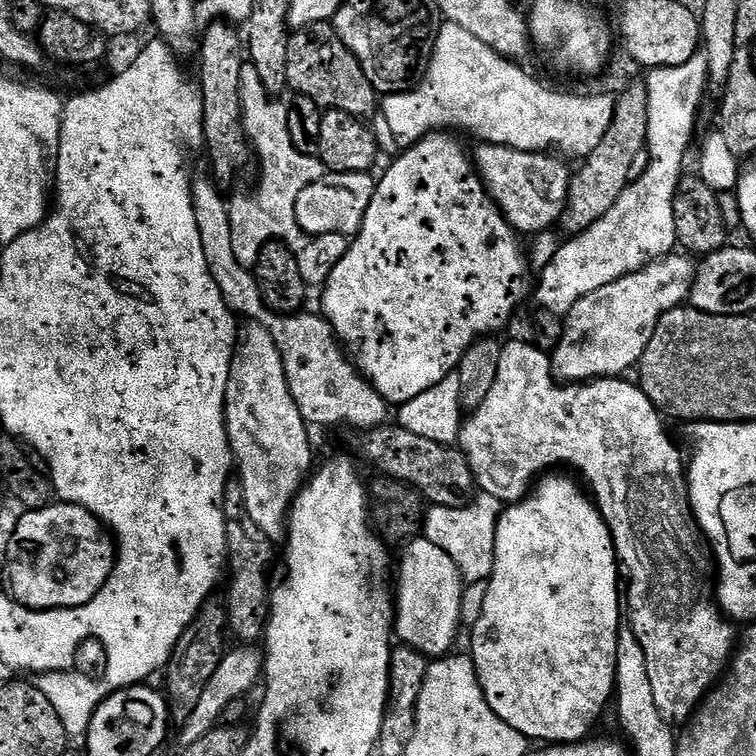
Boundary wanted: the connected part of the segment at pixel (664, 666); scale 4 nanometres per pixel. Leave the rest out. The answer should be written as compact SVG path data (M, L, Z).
M527 339L524 340L512 340L509 344L505 343L501 347L500 357L498 358L498 376L494 378L494 386L490 386L490 392L486 394L486 400L469 415L472 417L469 420L467 417L463 421L458 447L463 452L464 457L468 459L475 487L483 495L493 496L502 502L523 500L533 485L537 483L538 477L547 473L549 469L559 469L556 468L559 464L569 464L573 468L573 470L571 469L573 473L580 472L581 477L579 476L579 479L586 485L591 499L600 510L600 515L604 517L616 547L616 559L622 569L623 579L626 581L626 612L627 615L628 612L632 615L630 627L644 651L646 670L650 678L650 690L654 694L654 706L658 706L658 714L664 719L665 724L669 726L687 725L692 718L692 713L696 711L713 685L721 679L722 673L733 655L734 640L732 644L733 625L729 623L724 613L718 610L717 601L714 599L714 560L710 555L709 545L700 531L700 524L696 521L696 515L692 512L692 503L688 500L685 457L683 455L680 457L675 442L668 437L668 432L664 429L665 417L660 409L653 406L648 395L633 381L631 384L628 378L601 378L587 382L558 382L556 377L552 375L552 361L549 353L545 349L537 348Z

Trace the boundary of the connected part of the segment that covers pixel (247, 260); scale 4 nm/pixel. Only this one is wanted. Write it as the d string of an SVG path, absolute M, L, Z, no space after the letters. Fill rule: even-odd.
M251 62L242 66L240 75L240 113L244 115L244 133L248 135L251 147L260 155L260 185L253 192L240 192L228 200L230 214L230 238L234 242L234 258L243 268L255 269L258 254L269 240L282 240L298 258L298 270L310 286L323 286L328 275L342 262L350 243L342 234L322 234L311 236L298 226L298 195L308 185L326 174L324 164L317 155L301 153L290 136L288 104L280 98L273 98L262 86L258 70Z

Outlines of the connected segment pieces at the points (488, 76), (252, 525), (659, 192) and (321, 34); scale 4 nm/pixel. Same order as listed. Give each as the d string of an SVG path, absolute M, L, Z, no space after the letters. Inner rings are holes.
M441 23L432 51L432 61L420 83L409 92L393 92L383 97L384 124L389 134L400 143L401 149L412 147L432 132L455 130L457 133L469 132L477 136L477 141L510 146L514 150L555 150L565 157L587 158L598 142L602 142L606 130L612 124L615 99L611 95L575 96L572 92L551 92L542 81L535 80L526 69L520 67L524 66L509 60L507 56L498 55L493 48L486 46L486 42L478 42L478 38L474 38L474 34L469 34L463 26Z
M229 483L224 489L222 507L228 539L226 564L229 569L232 567L232 581L228 584L228 600L226 599L226 624L230 632L240 639L237 641L256 642L263 637L264 625L270 611L268 567L272 564L274 540L260 529L258 522L254 522L248 516L239 483Z
M697 54L694 58L690 58L690 62L686 62L682 66L670 66L669 68L653 68L647 73L646 83L648 86L648 143L646 145L646 160L648 156L648 165L644 168L644 173L637 175L627 186L622 190L622 194L618 194L618 202L614 202L614 206L610 206L610 210L606 210L606 214L602 218L598 218L598 222L594 222L594 226L590 226L584 232L575 233L568 241L553 254L548 260L548 265L544 268L544 273L540 276L540 285L536 288L537 305L540 308L550 310L554 314L558 314L561 318L568 315L568 311L577 304L579 300L586 294L594 294L594 290L598 290L602 286L606 286L610 282L614 282L618 278L622 278L626 274L638 271L639 268L644 268L647 264L651 264L654 260L662 260L669 255L677 247L676 243L676 227L674 226L674 194L680 181L686 175L684 169L684 159L688 156L688 147L692 144L692 135L696 132L696 115L700 112L700 103L704 100L704 91L710 88L708 79L708 58L707 55Z
M331 23L310 24L289 35L286 50L286 78L293 93L312 98L323 110L333 108L346 114L368 118L378 108L378 93L366 78L358 58L338 38Z

